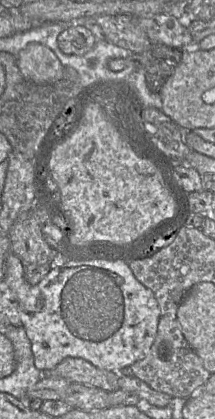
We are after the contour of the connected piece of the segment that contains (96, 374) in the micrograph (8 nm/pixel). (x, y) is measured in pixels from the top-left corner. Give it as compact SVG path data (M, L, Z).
M68 357L54 369L42 373L44 376L57 376L71 383L80 383L103 389L107 392L119 390L120 373L99 369L82 358Z

